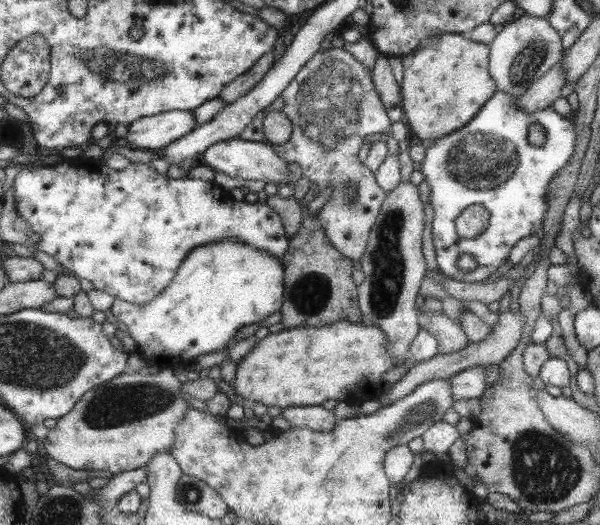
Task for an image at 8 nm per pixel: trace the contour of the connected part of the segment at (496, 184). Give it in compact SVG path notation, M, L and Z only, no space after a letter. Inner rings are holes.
M502 91L494 92L481 109L481 113L477 113L477 117L469 121L469 125L434 140L425 150L420 171L424 177L423 181L430 187L429 202L434 211L431 233L437 263L436 272L455 281L477 283L486 281L495 271L500 270L501 263L504 263L509 255L509 249L519 239L534 235L535 231L542 231L541 221L548 211L548 185L552 183L557 171L572 159L575 144L573 117L561 116L551 107L535 113L524 113L524 110L516 105L516 98ZM532 123L538 123L544 129L545 141L541 145L534 146L528 142L528 127ZM473 204L482 205L489 212L488 226L477 237L465 239L456 234L454 221L463 209ZM462 253L468 253L475 260L475 267L463 275L457 267L457 260Z

